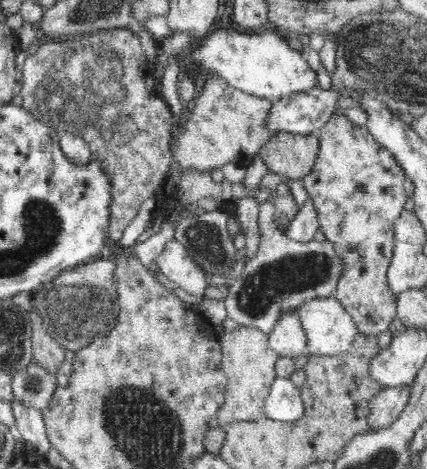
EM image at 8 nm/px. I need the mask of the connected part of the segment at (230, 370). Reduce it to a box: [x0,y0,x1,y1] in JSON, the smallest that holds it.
[218,325,277,427]

